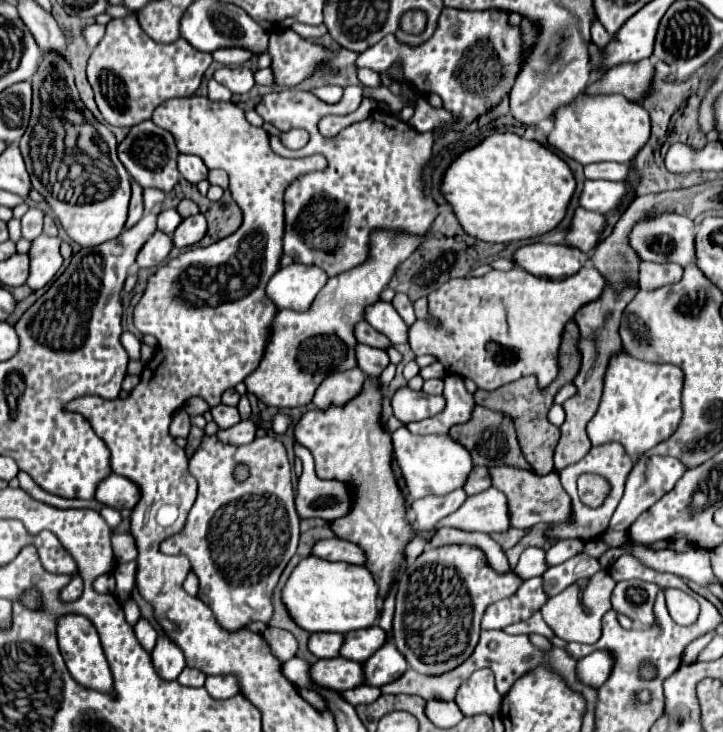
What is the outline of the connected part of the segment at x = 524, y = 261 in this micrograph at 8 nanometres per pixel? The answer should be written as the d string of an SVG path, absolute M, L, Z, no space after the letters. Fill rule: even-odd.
M532 243L514 251L512 261L516 267L544 279L564 279L576 273L588 255L568 245Z

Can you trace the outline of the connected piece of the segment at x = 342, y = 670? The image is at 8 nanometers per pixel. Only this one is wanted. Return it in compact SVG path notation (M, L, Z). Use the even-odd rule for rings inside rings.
M344 657L318 659L314 665L310 665L310 681L320 689L340 693L362 685L364 669L362 663L354 663Z

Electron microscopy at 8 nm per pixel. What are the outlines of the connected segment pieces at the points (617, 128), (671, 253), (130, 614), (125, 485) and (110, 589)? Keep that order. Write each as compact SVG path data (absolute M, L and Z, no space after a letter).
M584 93L554 113L554 129L546 139L550 147L582 165L598 161L630 163L650 139L650 117L642 105L628 101L622 95Z
M658 213L654 217L644 217L642 221L636 221L634 229L630 231L630 247L638 253L638 257L646 261L688 265L694 263L696 259L694 237L696 237L696 225L692 223L692 219L682 217L678 213Z
M128 599L124 603L124 613L126 613L126 621L134 627L138 623L138 619L140 619L140 609L138 609L138 605L132 599Z
M112 473L102 483L98 483L94 499L98 503L106 505L106 507L132 509L138 503L138 499L140 499L140 491L126 477L120 477L120 475Z
M106 573L106 575L100 575L96 581L94 581L94 589L98 593L114 593L114 575L112 573Z

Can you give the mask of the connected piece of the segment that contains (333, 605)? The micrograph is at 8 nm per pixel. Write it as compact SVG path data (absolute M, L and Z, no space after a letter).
M318 557L302 559L286 585L282 587L282 603L292 621L308 633L334 631L348 633L372 627L378 619L378 587L372 573L364 565L332 563Z

